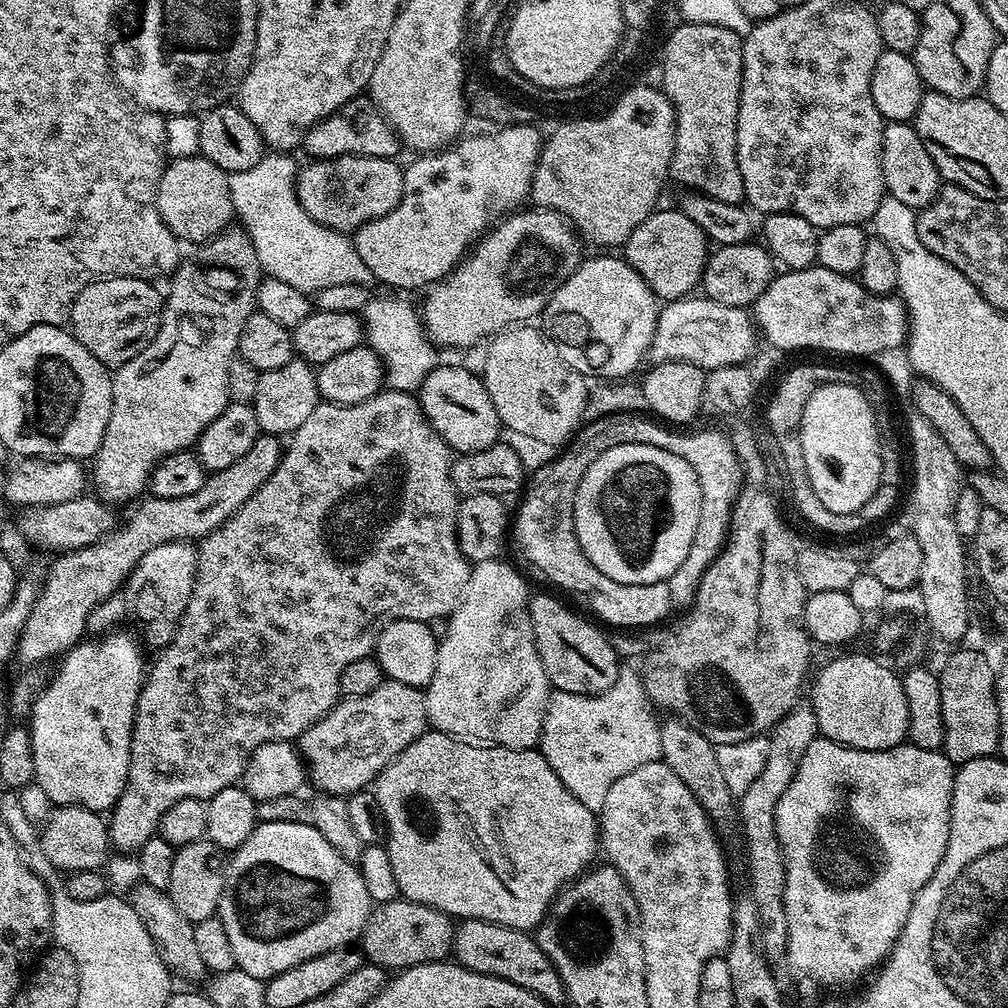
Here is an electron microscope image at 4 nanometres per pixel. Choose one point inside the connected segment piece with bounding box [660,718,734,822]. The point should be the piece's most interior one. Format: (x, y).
(692, 756)

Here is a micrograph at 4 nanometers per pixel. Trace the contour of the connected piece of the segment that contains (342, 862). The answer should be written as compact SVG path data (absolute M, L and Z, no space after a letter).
M257 823L250 838L246 838L231 856L224 873L224 893L218 915L222 926L226 926L237 968L267 982L302 962L310 962L310 958L318 958L318 954L347 948L361 939L368 913L374 907L366 882L362 882L359 867L340 856L311 824Z

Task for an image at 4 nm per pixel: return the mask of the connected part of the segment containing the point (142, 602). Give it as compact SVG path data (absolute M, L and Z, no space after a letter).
M186 540L162 542L154 546L154 550L146 550L128 575L122 595L127 600L127 611L131 618L133 616L140 623L138 636L147 647L149 644L155 650L162 650L172 643L194 590L197 551L197 545Z

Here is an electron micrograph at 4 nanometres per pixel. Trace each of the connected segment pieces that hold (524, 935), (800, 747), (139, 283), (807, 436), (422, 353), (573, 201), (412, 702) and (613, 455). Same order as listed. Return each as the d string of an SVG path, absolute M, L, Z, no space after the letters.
M460 920L454 928L454 956L462 967L471 972L514 982L514 986L530 990L549 1006L565 1003L564 983L548 955L536 945L535 939L527 931L503 928L500 924L491 924L485 920Z
M797 706L781 720L770 733L770 754L766 757L766 766L750 790L746 790L738 798L738 820L744 827L744 840L748 843L748 874L752 882L750 895L758 910L760 925L764 927L764 954L769 961L783 961L788 951L788 927L786 926L786 866L784 855L776 833L776 807L778 798L786 794L786 788L798 770L798 762L802 762L802 754L806 754L806 746L818 738L820 727L816 721L814 710L810 706Z
M105 276L103 280L93 280L78 294L72 304L70 313L70 331L98 362L109 366L119 366L130 362L152 341L154 334L160 329L160 313L164 311L162 292L156 289L155 283L139 280L133 276Z
M827 384L810 394L801 420L802 455L806 457L806 474L810 474L814 494L818 494L818 499L834 510L834 514L859 513L860 508L870 502L870 494L878 490L882 474L880 434L870 402L860 388Z
M376 298L369 299L368 303L364 305L362 313L362 323L365 332L365 343L367 347L375 350L380 356L380 360L384 363L384 379L385 385L391 391L417 393L426 378L433 372L442 358L439 349L429 339L427 329L424 327L423 319L412 303L402 298Z
M632 89L608 120L572 124L565 119L553 130L552 137L543 141L532 179L531 203L538 208L553 208L585 241L593 240L600 247L597 249L619 249L657 207L656 199L664 188L664 179L667 181L670 176L675 141L676 112L668 95L658 89Z
M385 679L378 690L365 696L349 696L341 699L310 730L299 738L298 751L306 765L307 775L317 784L321 793L332 796L349 797L353 792L363 792L375 781L380 771L391 762L398 753L406 750L419 736L423 736L429 727L424 693L414 686L406 686L397 680Z
M623 444L606 450L606 454L598 454L598 458L594 458L594 462L590 462L586 474L582 474L582 482L578 486L578 494L574 498L574 530L578 534L578 542L582 546L586 558L590 558L590 562L594 562L594 566L598 566L598 570L602 570L602 574L614 578L614 582L660 586L671 578L671 575L678 570L678 566L685 561L686 554L689 553L694 534L698 532L698 516L701 513L701 503L702 491L698 475L695 474L694 466L690 466L690 462L685 456L670 454L670 450L662 450L658 446Z

